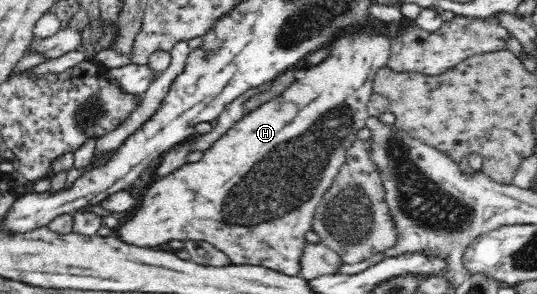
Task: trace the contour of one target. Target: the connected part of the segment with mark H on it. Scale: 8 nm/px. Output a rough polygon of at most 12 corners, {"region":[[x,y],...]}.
{"region":[[371,24],[116,230],[300,273],[391,39]]}

